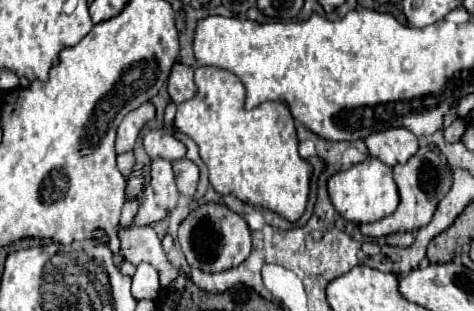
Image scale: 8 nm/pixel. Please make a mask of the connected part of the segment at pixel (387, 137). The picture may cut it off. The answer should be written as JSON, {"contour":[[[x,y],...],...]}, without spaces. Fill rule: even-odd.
{"contour":[[[389,128],[365,138],[369,154],[381,160],[385,166],[405,164],[419,148],[417,136],[405,128]]]}

